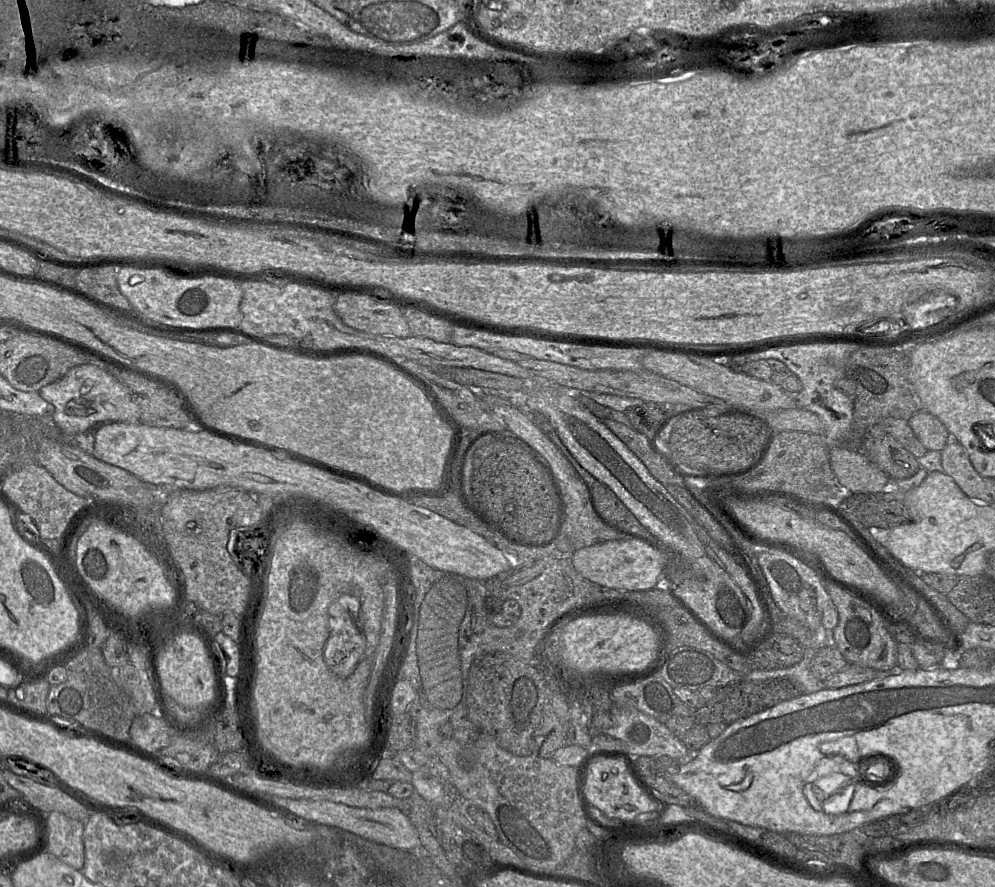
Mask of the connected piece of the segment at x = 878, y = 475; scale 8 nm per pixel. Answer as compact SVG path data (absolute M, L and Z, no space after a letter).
M832 447L830 466L845 492L881 494L891 479L856 449Z

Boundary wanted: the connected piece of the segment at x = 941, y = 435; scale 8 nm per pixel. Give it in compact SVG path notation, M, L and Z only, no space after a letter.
M925 410L912 415L908 419L908 424L928 451L942 451L951 441L951 435L944 424Z

